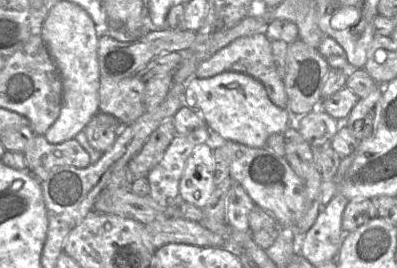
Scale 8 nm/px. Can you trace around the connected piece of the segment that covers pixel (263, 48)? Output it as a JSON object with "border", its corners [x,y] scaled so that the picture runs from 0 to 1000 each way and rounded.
{"border":[[[665,116],[602,138],[539,198],[524,220],[509,228],[496,246],[489,284],[499,291],[526,291],[569,265],[622,276],[662,313],[673,354],[688,388],[703,403],[725,407],[725,366],[713,299],[695,269],[680,157],[683,149],[670,134]]]}

